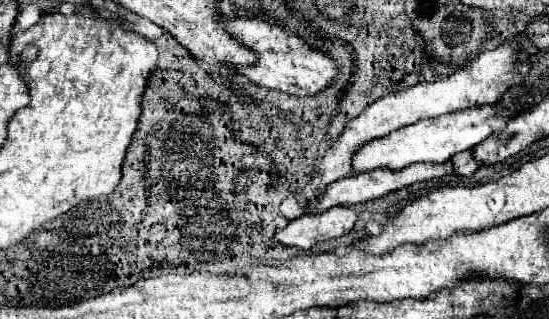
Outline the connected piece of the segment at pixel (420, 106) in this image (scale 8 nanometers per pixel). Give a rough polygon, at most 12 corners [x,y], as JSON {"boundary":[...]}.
{"boundary":[[520,41],[374,101],[316,159],[316,197],[360,145],[500,101],[528,75]]}

